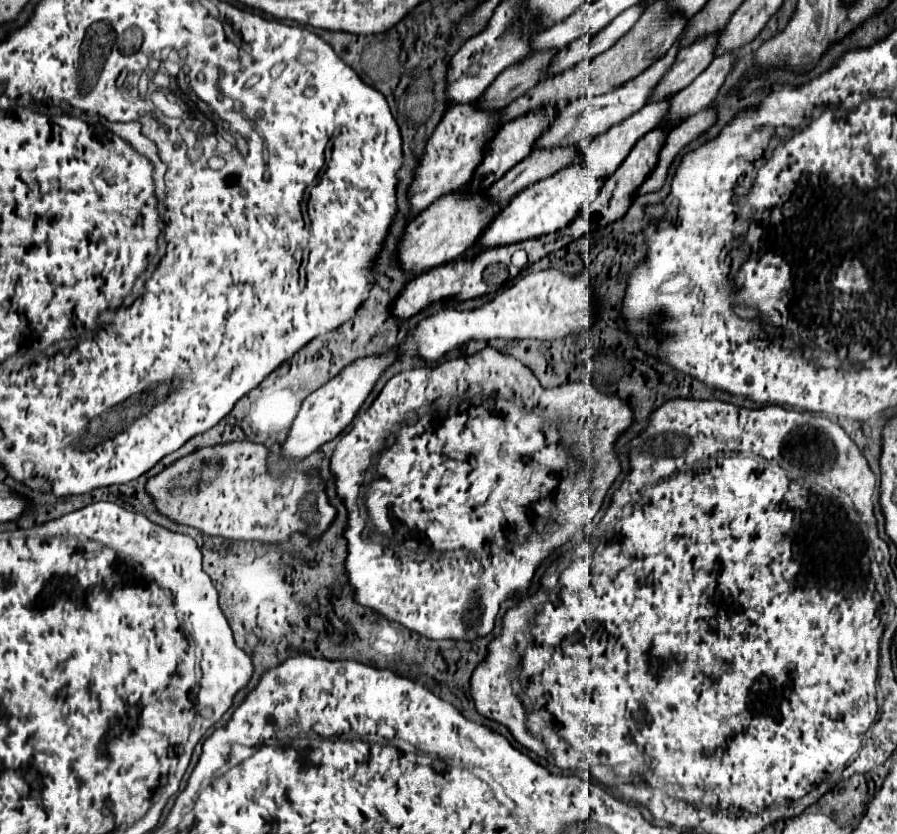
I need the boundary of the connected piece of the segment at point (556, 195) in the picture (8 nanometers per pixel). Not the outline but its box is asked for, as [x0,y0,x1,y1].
[472,164,604,252]

